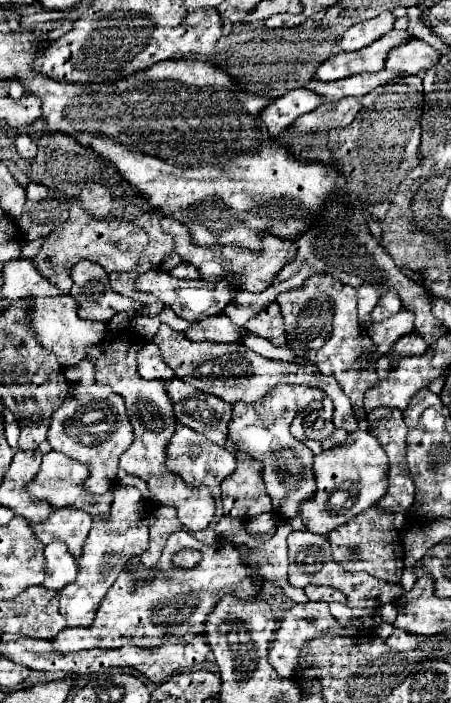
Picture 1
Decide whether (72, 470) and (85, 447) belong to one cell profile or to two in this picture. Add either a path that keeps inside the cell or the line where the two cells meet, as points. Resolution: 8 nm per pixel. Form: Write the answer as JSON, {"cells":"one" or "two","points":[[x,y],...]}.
{"cells":"two","points":[[53,450],[66,454],[70,459],[78,460],[89,468],[90,478],[84,483],[84,489],[87,492],[101,495],[112,489]]}

